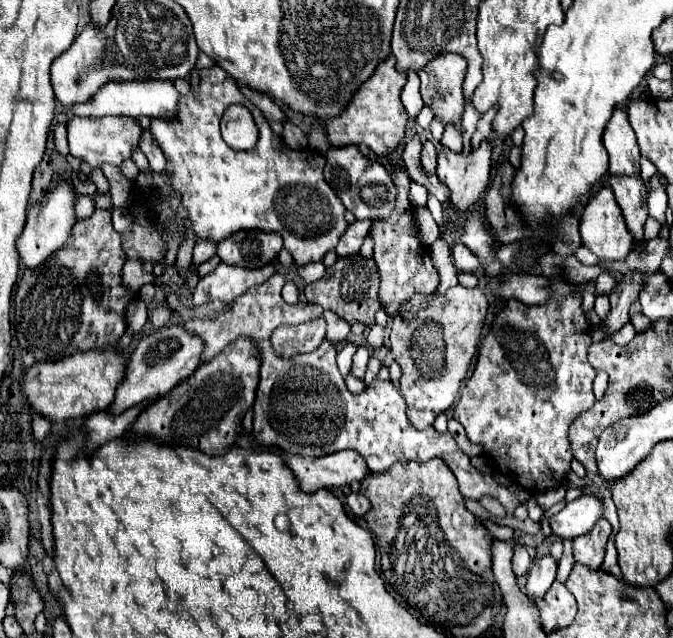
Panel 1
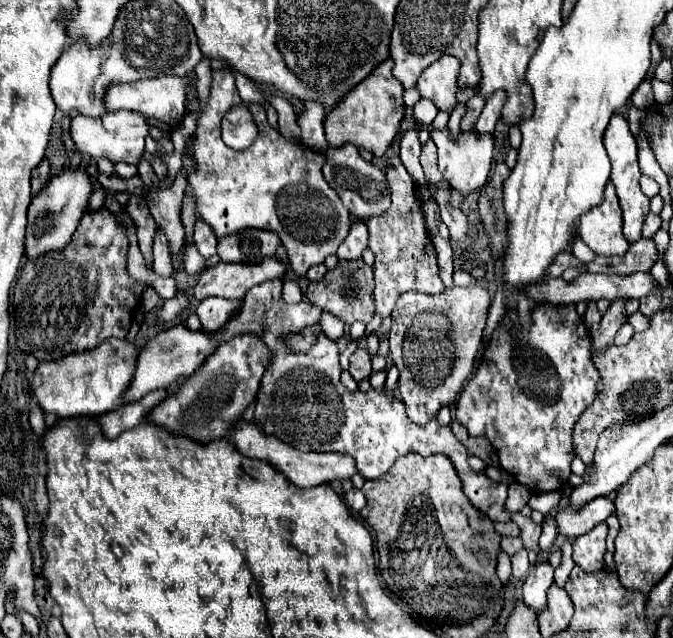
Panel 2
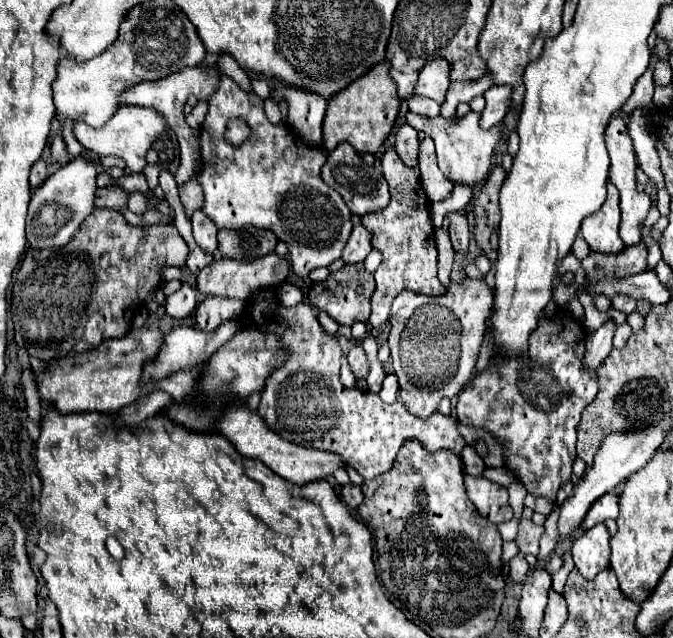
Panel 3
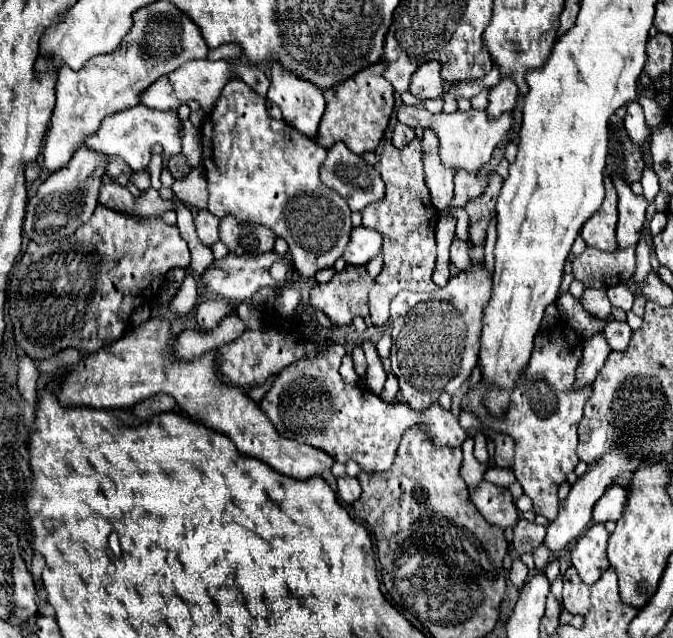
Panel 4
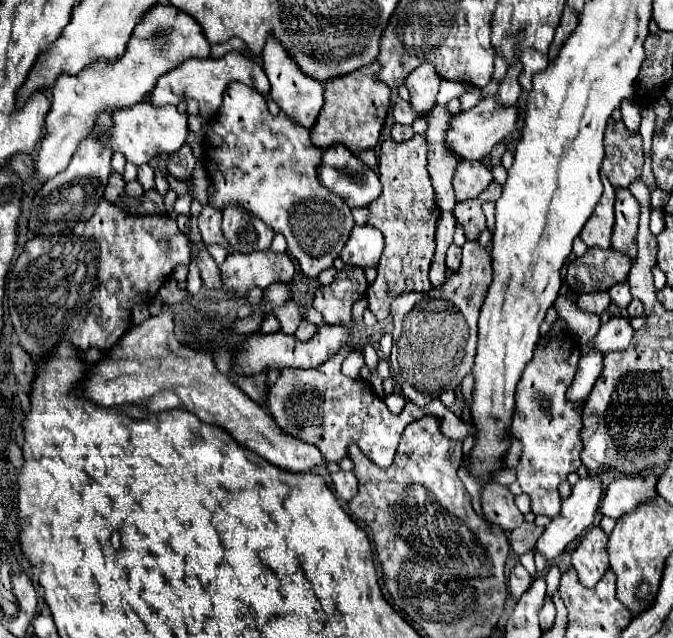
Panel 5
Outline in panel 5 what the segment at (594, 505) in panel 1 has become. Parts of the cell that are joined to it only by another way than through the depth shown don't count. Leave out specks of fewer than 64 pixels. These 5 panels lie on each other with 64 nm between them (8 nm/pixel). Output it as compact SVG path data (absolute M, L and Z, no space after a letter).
M650 474L644 478L628 476L628 478L612 480L608 484L608 492L600 502L600 508L598 508L600 514L618 520L620 516L632 512L644 500L652 500L652 496L656 496L656 490L654 490L656 476Z

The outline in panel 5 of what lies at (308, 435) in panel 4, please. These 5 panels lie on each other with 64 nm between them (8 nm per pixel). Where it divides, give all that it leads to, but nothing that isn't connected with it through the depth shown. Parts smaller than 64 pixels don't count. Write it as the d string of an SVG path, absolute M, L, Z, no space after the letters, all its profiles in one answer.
M348 346L340 348L340 352L336 352L332 358L326 360L326 364L318 368L284 368L280 372L280 378L268 390L264 402L266 410L286 434L314 444L316 448L320 448L328 462L342 462L348 454L346 446L358 444L368 460L372 460L380 468L388 468L394 460L394 452L404 428L424 416L434 416L440 424L440 432L450 440L462 442L472 432L472 428L464 424L454 412L450 412L444 404L440 404L440 400L432 400L432 404L424 408L406 402L400 414L392 414L384 400L372 392L366 380L350 380L340 372L340 360L344 360L348 352Z

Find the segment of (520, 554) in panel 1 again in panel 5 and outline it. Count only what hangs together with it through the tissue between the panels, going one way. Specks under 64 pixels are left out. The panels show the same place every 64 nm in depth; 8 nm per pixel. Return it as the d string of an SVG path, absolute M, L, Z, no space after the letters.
M516 564L512 570L510 570L510 576L508 576L508 586L510 586L510 592L512 596L518 600L520 594L524 590L528 590L528 584L532 582L530 574L526 572L526 568L522 564Z

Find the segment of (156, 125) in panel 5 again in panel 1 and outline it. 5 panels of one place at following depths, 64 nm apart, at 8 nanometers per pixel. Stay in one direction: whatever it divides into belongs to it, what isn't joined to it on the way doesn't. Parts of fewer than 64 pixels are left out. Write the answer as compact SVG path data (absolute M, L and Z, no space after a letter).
M74 116L66 124L66 130L68 130L70 154L74 158L86 162L90 168L100 168L102 164L120 166L126 158L130 158L132 148L138 146L140 136L142 136L142 128L138 126L138 122L134 118L126 118L126 116L104 116L98 120Z

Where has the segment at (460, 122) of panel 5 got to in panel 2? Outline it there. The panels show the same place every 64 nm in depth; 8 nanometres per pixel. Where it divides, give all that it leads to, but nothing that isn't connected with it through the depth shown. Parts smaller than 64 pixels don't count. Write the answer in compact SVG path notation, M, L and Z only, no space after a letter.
M418 124L418 126L426 128L432 136L434 144L438 146L438 170L448 180L450 188L458 190L462 196L468 196L470 192L484 188L488 174L490 174L490 166L492 166L492 150L494 150L492 134L480 136L476 132L470 132L470 134L460 132L458 142L452 142L448 138L448 130L436 130L434 126L424 126L424 124Z

